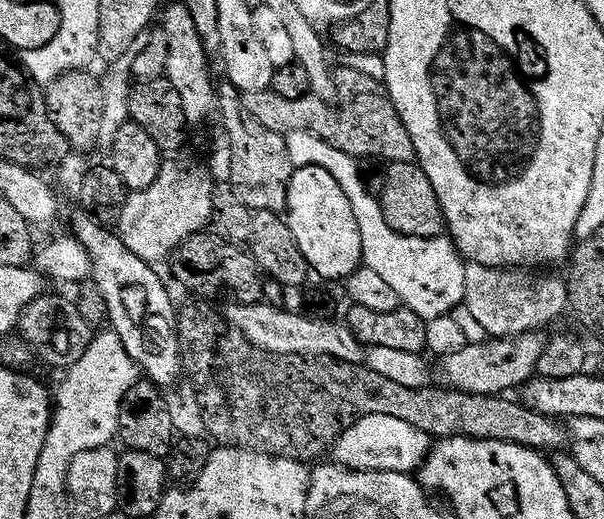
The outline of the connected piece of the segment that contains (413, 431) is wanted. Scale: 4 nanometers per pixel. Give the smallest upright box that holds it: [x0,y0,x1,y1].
[333,416,433,474]

